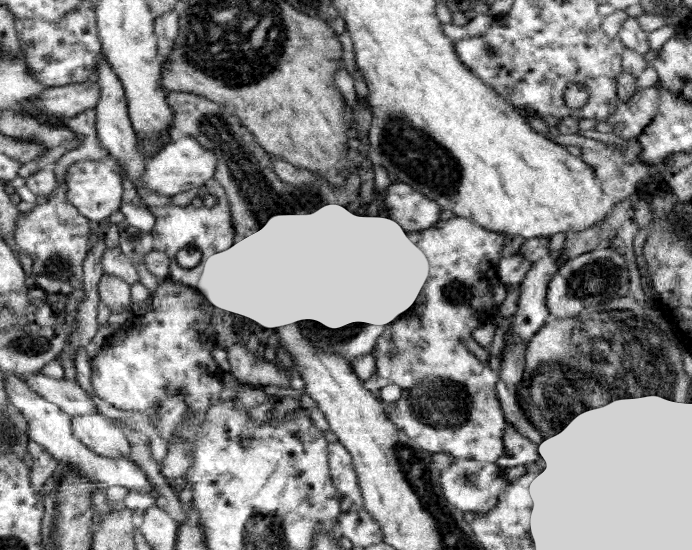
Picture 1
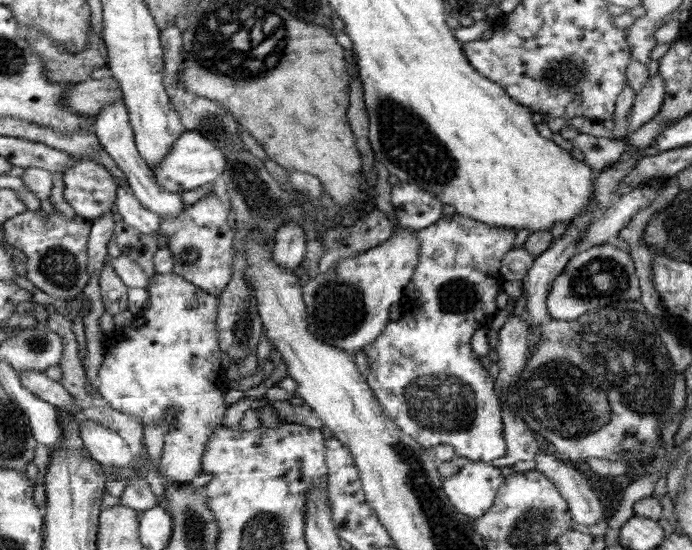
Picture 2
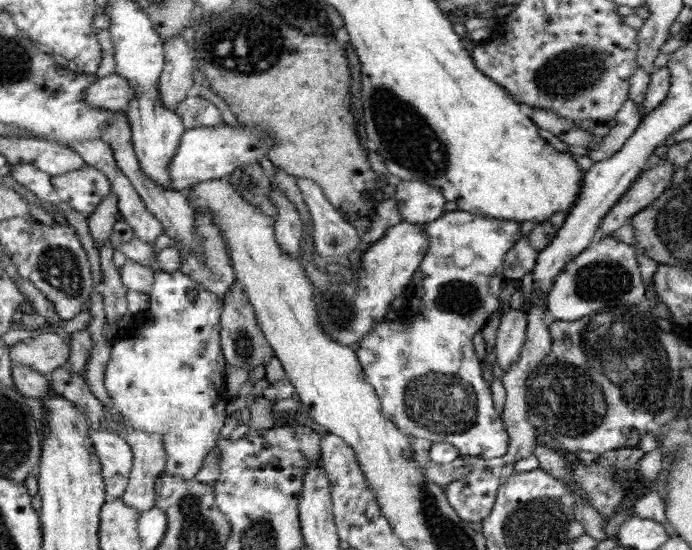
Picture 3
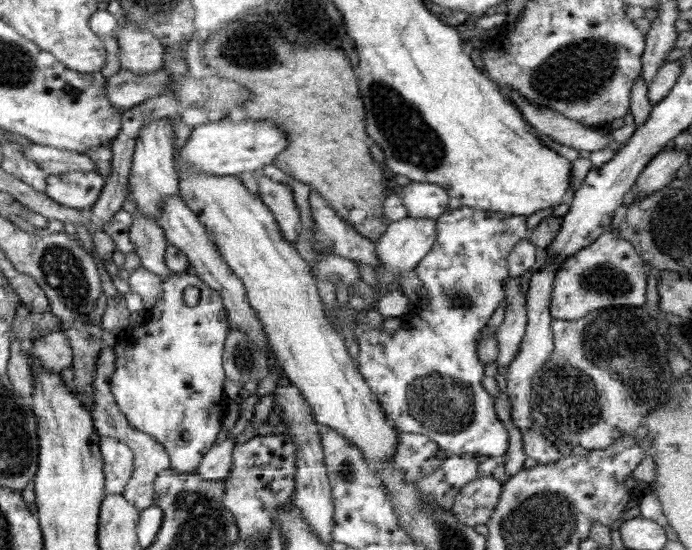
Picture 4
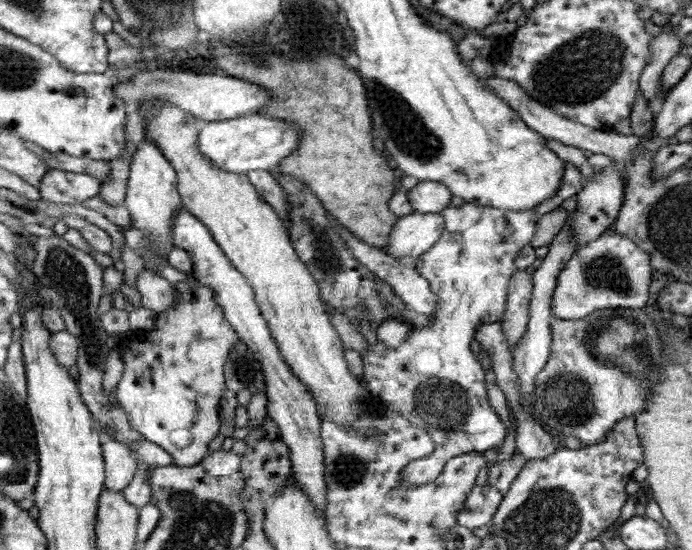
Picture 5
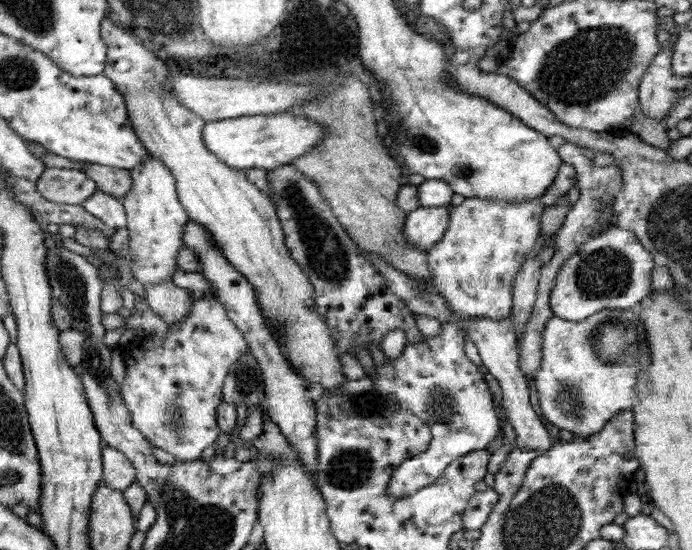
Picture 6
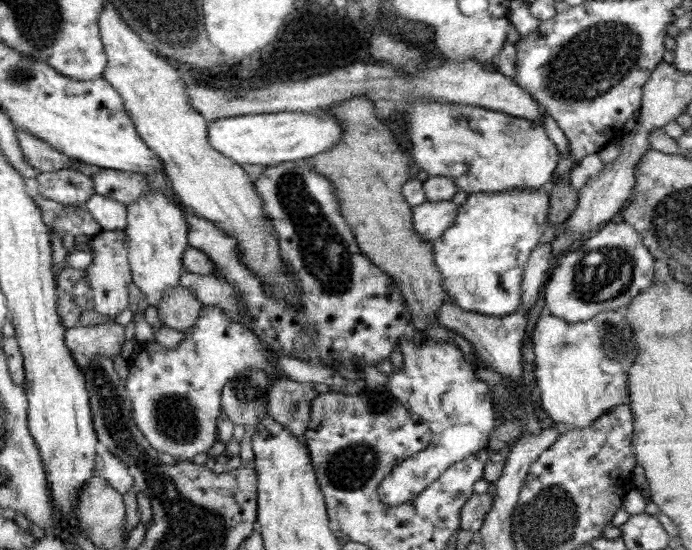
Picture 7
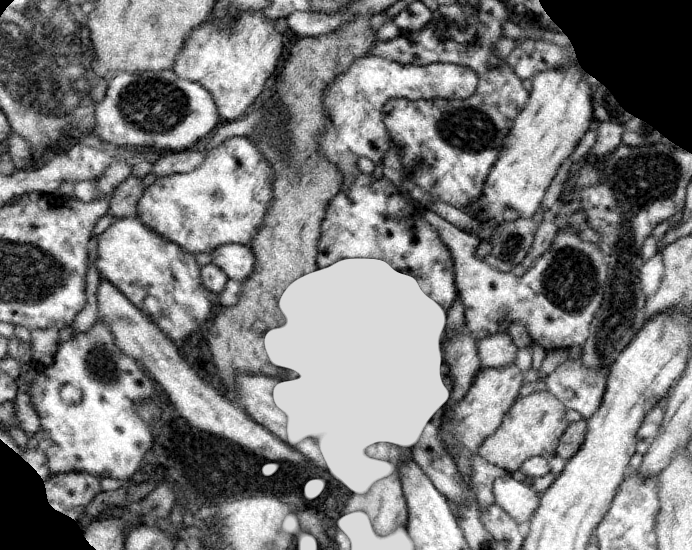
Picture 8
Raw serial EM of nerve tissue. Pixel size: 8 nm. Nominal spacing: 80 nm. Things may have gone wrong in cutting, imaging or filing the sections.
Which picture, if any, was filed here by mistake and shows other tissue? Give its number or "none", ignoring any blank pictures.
none

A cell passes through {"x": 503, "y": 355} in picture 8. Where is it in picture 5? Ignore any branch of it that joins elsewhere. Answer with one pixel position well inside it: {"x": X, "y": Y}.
{"x": 157, "y": 295}

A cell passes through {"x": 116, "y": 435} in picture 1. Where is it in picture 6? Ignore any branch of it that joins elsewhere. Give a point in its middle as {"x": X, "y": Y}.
{"x": 118, "y": 473}

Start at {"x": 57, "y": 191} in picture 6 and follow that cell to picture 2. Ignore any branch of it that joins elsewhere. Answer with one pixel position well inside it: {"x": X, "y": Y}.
{"x": 91, "y": 189}

